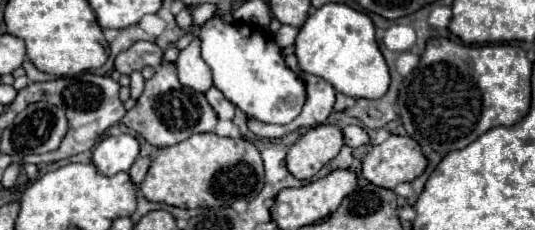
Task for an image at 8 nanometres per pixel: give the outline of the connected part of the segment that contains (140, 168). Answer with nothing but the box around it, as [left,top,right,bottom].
[130,158,152,184]

